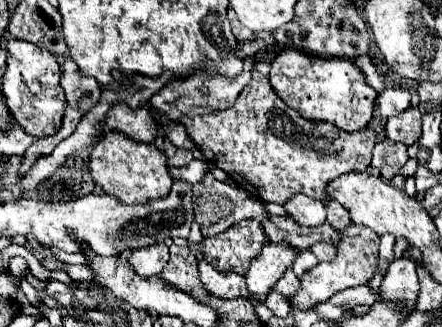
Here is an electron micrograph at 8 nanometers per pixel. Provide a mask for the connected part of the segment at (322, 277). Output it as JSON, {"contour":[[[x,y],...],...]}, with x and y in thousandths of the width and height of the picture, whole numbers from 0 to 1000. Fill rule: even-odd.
{"contour":[[[792,682],[783,700],[769,706],[769,731],[760,743],[760,786],[747,804],[719,804],[701,829],[679,847],[679,878],[665,908],[652,908],[656,939],[670,951],[697,951],[701,939],[742,920],[756,896],[778,890],[787,878],[824,872],[846,841],[846,804],[855,786],[855,743],[860,725],[842,713],[842,700],[824,688]]]}

